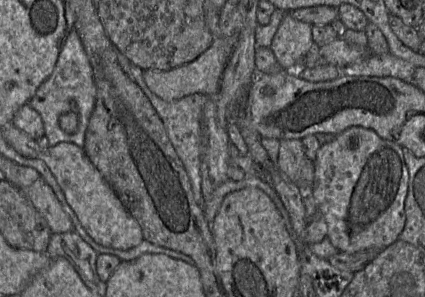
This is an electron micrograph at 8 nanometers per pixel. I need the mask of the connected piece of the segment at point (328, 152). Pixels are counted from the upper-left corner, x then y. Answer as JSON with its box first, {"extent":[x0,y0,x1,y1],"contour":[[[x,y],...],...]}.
{"extent":[310,126,409,253],"contour":[[[352,126],[319,148],[314,172],[310,194],[327,224],[327,237],[339,252],[355,253],[368,248],[383,250],[399,240],[406,223],[405,199],[409,180],[404,150],[400,145],[381,138],[372,129]]]}

